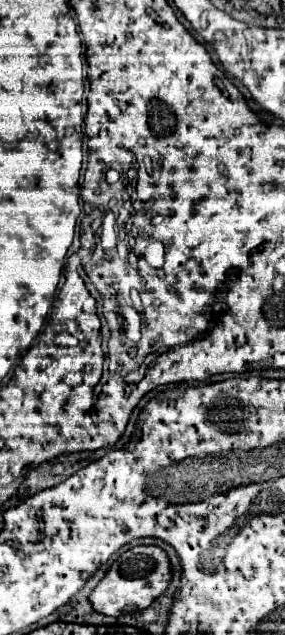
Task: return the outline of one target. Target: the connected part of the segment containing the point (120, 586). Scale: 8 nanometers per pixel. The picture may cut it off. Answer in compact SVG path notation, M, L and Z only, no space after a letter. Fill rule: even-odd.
M133 546L119 554L111 564L105 578L91 592L89 600L93 608L107 616L119 616L133 610L145 610L155 598L159 598L171 584L171 564L165 550L159 546Z

